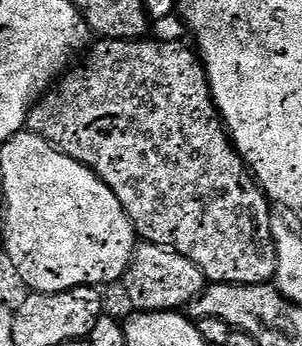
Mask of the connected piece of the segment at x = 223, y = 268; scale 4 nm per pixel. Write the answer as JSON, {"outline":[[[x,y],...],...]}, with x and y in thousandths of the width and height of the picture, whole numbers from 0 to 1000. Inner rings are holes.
{"outline":[[[351,107],[325,121],[338,124],[315,121],[281,150],[285,182],[265,185],[262,194],[235,191],[103,306],[99,324],[86,332],[83,376],[159,405],[215,448],[265,465],[298,494],[318,497],[358,535],[358,546],[384,558],[421,627],[444,642],[447,671],[480,699],[583,720],[583,731],[649,754],[649,766],[662,766],[662,777],[682,792],[695,818],[791,818],[795,824],[894,818],[914,789],[914,708],[901,697],[894,659],[901,587],[884,575],[881,555],[854,538],[828,486],[775,425],[775,408],[762,399],[748,361],[735,353],[735,335],[722,327],[722,309],[709,298],[695,237],[682,231],[682,197],[672,194],[652,145],[639,133],[613,136],[603,124],[507,124],[497,107]]]}

